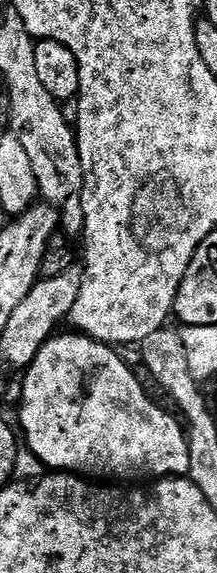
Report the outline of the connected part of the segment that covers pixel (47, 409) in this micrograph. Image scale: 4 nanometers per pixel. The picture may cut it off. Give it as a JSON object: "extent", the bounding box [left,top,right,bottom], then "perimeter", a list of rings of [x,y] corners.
{"extent":[20,331,190,483],"perimeter":[[[77,331],[69,332],[63,337],[55,335],[46,341],[34,362],[25,370],[26,378],[22,381],[22,409],[20,408],[20,433],[24,438],[25,448],[32,450],[45,463],[47,470],[85,475],[90,479],[113,479],[118,483],[142,483],[147,479],[186,477],[190,471],[190,442],[187,430],[180,424],[179,418],[173,412],[172,414],[165,413],[160,406],[154,405],[153,399],[142,390],[137,375],[122,362],[122,357],[118,354],[121,352],[117,348],[105,345],[102,341],[93,341],[91,337]]]}

